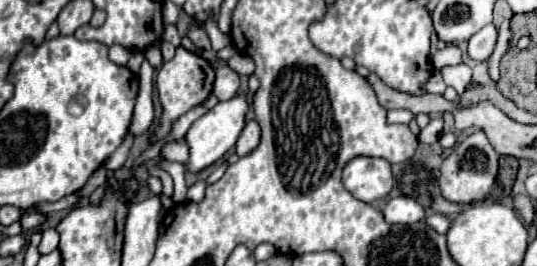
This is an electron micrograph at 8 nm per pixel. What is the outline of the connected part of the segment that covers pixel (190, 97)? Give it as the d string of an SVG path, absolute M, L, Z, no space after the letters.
M177 48L177 54L173 60L165 62L157 74L157 90L159 90L159 100L161 100L161 106L163 106L163 116L161 116L161 126L157 126L153 130L153 142L159 142L163 140L169 130L171 130L171 124L181 116L185 114L187 110L191 110L193 106L201 104L209 94L211 94L211 88L213 88L213 80L215 80L215 72L213 68L207 64L207 60L203 60L201 56L197 54L191 54L187 52L185 48Z

